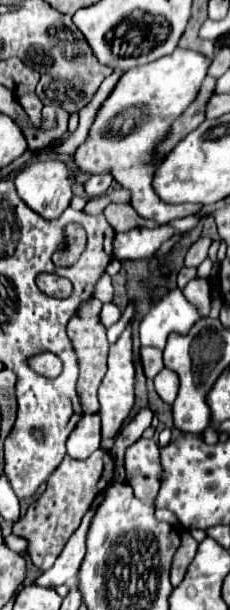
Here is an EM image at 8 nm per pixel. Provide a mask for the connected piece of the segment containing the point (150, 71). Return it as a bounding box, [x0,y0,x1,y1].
[74,48,210,224]

